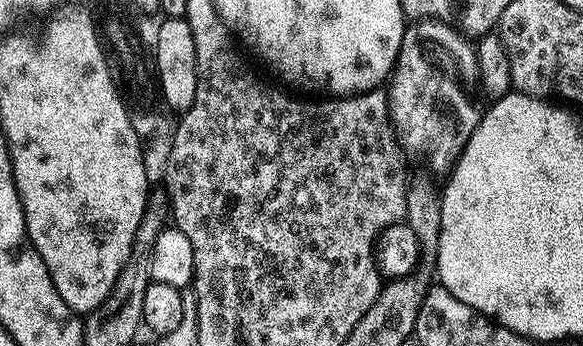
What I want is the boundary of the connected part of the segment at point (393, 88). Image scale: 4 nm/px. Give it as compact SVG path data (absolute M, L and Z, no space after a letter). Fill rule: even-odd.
M440 20L411 21L402 37L394 73L388 79L390 125L401 153L427 162L442 175L453 170L462 149L478 127L480 110L474 107L462 87L462 78L469 74L471 77L476 70L476 54L468 45L465 37ZM430 42L458 69L451 72L450 78L441 78L430 67Z

